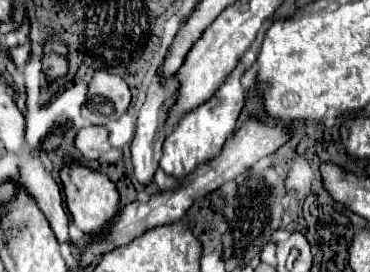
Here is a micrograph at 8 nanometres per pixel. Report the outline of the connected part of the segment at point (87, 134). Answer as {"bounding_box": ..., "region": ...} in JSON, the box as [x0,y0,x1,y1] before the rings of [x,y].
{"bounding_box":[75,127,109,159],"region":[[[83,127],[77,131],[75,137],[75,149],[85,157],[85,159],[97,159],[103,151],[107,151],[109,139],[105,127]]]}

